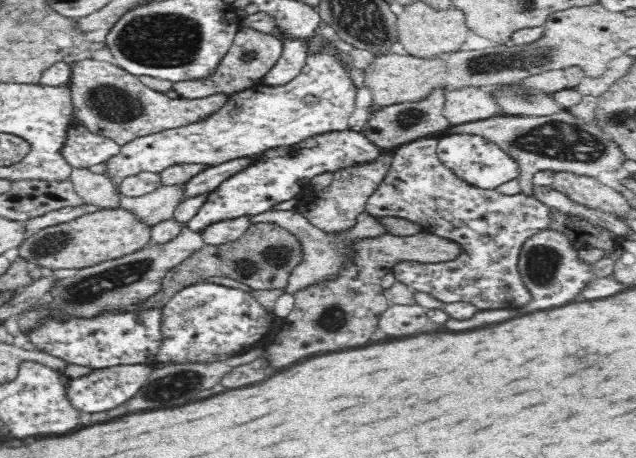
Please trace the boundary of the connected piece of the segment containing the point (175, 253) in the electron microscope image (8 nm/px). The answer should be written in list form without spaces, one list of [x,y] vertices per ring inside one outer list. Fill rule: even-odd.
[[[187,226],[176,238],[163,245],[145,245],[132,254],[107,260],[88,268],[76,270],[73,276],[56,280],[50,293],[32,308],[19,315],[18,330],[27,335],[43,325],[44,321],[89,319],[102,313],[124,311],[141,300],[152,298],[161,291],[164,278],[170,270],[183,263],[190,255],[205,245],[200,232]]]

